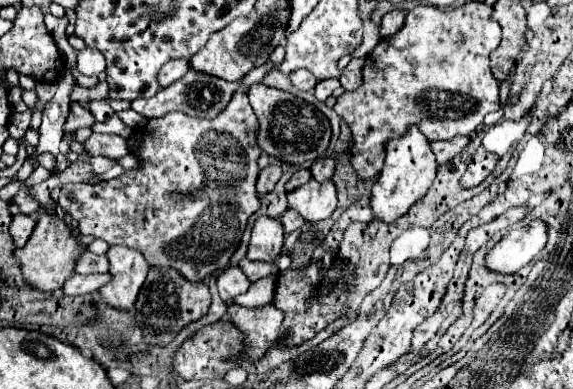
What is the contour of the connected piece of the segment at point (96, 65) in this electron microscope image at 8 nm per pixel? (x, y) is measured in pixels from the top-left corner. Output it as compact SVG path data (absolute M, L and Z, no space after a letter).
M84 47L82 51L78 51L78 71L84 75L92 75L98 77L106 67L104 55L100 51L94 51L90 47Z

